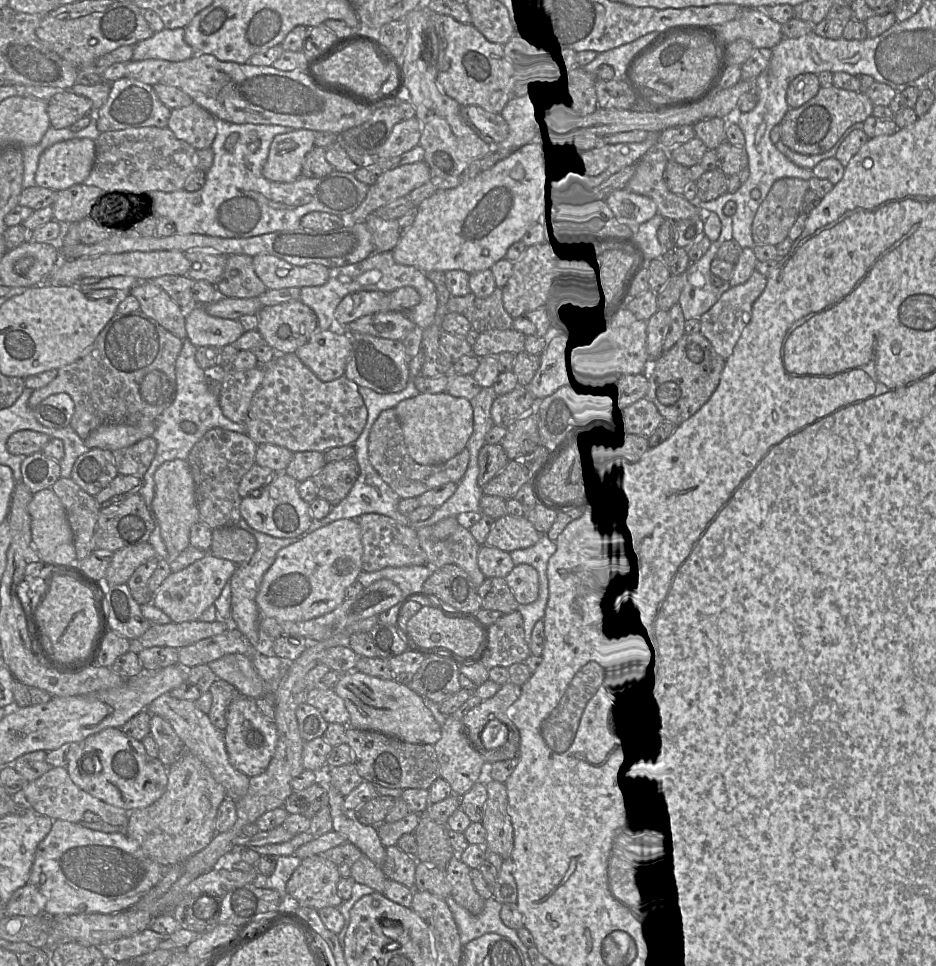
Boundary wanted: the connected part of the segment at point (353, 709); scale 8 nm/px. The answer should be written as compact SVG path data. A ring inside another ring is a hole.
M354 670L341 677L334 691L344 701L352 728L380 732L414 744L434 745L441 737L441 726L426 707L423 698L408 685Z

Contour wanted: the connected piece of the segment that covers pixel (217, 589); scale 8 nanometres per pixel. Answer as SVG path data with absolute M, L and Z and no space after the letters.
M207 553L188 567L178 572L171 572L153 595L152 603L174 623L198 620L200 615L220 596L236 568L237 565L234 562Z

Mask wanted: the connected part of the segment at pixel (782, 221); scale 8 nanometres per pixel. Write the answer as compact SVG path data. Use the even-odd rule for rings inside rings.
M783 177L772 184L752 222L755 245L776 246L788 237L808 189L807 180L795 177Z

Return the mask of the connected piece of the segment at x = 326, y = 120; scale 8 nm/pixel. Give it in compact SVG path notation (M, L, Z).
M195 54L178 62L162 59L129 61L126 63L125 76L153 86L164 84L181 89L215 118L234 124L281 125L293 129L308 129L315 132L329 131L340 134L367 121L373 110L357 105L339 95L324 92L317 88L302 69L291 71L278 70L271 66L254 66L249 63L220 61L211 54Z

